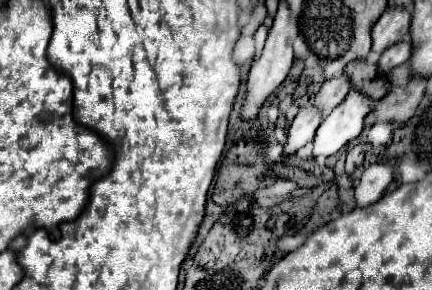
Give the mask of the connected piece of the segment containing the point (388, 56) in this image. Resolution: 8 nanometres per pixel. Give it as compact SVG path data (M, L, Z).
M401 40L401 42L389 46L389 48L383 52L383 56L379 58L381 72L387 74L387 72L391 72L395 66L399 66L399 64L403 64L403 62L409 62L411 54L413 54L413 48L411 48L411 42L409 42L409 40Z

